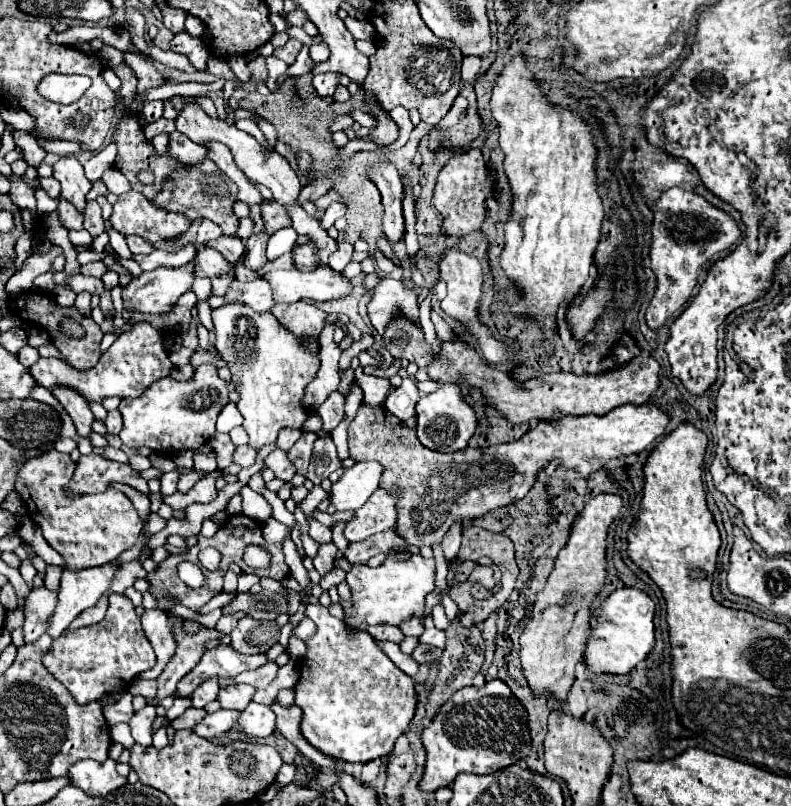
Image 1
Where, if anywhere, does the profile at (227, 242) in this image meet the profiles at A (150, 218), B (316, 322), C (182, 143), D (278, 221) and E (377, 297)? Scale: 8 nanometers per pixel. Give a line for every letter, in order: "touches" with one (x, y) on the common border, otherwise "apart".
A: apart
B: apart
C: apart
D: apart
E: apart

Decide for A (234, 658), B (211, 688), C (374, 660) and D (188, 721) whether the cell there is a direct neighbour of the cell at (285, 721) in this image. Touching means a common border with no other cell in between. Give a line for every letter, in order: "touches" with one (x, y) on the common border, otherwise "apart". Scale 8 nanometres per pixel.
A: apart
B: apart
C: touches (308, 741)
D: apart

